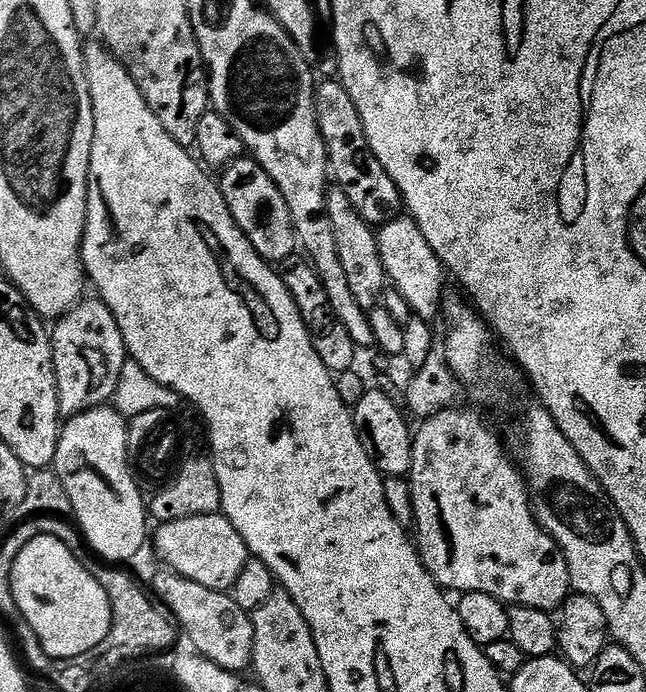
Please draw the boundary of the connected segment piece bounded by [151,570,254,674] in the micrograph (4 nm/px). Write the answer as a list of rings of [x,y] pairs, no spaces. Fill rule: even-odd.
[[[160,570],[153,578],[152,588],[155,599],[167,609],[179,631],[188,635],[189,642],[197,648],[193,649],[203,659],[222,666],[222,670],[237,674],[243,673],[243,668],[251,665],[254,650],[252,617],[232,600],[229,593],[198,586],[198,582],[190,582],[190,578],[182,578],[177,572],[167,570]]]

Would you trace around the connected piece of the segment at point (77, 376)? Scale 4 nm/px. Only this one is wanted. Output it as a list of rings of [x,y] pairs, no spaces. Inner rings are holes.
[[[86,298],[65,316],[59,317],[51,329],[52,357],[54,358],[54,374],[58,386],[58,406],[64,418],[78,416],[92,408],[103,408],[116,395],[118,378],[122,375],[122,366],[130,359],[128,348],[124,345],[122,330],[118,330],[118,322],[104,301],[99,298]]]

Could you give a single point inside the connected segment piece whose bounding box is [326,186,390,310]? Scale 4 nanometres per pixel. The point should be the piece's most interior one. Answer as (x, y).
(358, 245)

